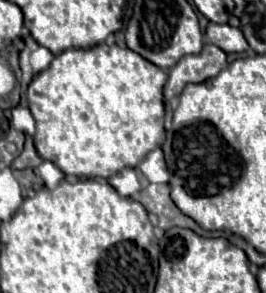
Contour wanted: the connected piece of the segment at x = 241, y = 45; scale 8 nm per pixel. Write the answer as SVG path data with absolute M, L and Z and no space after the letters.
M210 22L208 28L208 40L218 46L220 50L224 50L226 54L230 52L246 52L248 50L248 42L244 38L244 34L240 32L240 28L234 28L230 24L214 24Z

